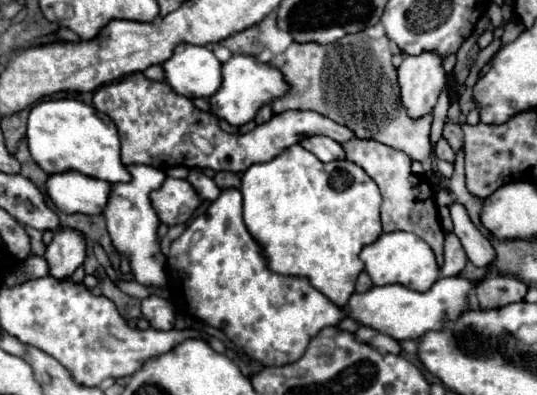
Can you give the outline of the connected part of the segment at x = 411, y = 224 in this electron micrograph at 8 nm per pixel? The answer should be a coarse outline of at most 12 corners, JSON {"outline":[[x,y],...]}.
{"outline":[[375,140],[343,144],[383,196],[383,232],[421,236],[443,264],[435,192],[407,154]]}

